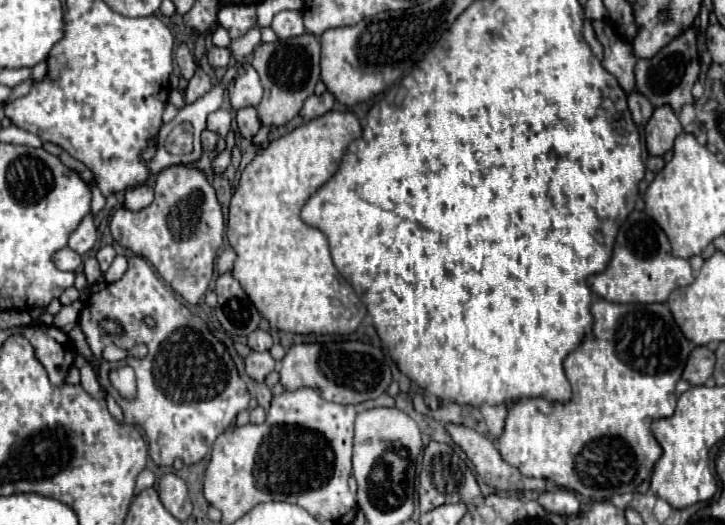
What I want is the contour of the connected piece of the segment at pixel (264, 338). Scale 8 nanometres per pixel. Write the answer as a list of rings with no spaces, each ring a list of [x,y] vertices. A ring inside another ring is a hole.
[[[255,329],[255,333],[251,333],[251,335],[247,337],[247,343],[249,343],[249,347],[251,347],[253,351],[269,351],[273,339],[271,339],[271,335],[269,335],[267,331]]]

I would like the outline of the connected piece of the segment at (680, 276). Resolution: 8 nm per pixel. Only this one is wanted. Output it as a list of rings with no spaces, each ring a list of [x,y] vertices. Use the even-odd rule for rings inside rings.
[[[633,211],[621,225],[609,267],[587,279],[587,285],[599,297],[613,303],[665,303],[677,287],[691,285],[693,271],[687,259],[673,257],[663,229],[643,211]]]

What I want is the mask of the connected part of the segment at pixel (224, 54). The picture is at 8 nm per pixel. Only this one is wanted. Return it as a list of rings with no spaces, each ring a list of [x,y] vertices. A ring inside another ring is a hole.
[[[213,45],[213,47],[207,51],[207,59],[209,59],[211,67],[227,67],[227,63],[229,63],[229,59],[231,59],[231,51]]]

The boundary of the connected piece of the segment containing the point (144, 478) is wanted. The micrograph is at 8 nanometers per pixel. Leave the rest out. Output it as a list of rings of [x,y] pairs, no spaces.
[[[149,469],[141,471],[141,473],[139,473],[139,477],[137,477],[135,495],[139,495],[143,489],[149,489],[149,487],[153,487],[153,483],[155,483],[155,475],[153,475],[153,471],[149,471]]]

